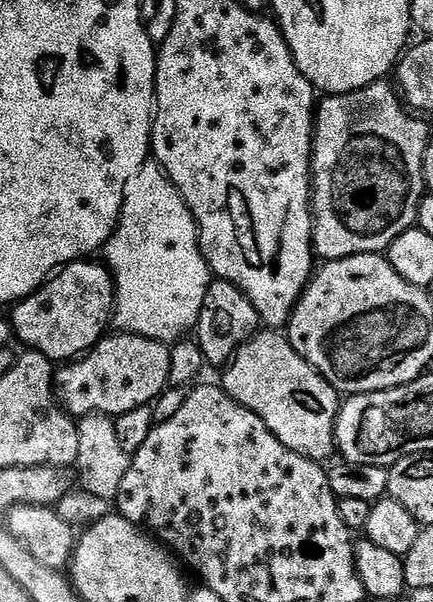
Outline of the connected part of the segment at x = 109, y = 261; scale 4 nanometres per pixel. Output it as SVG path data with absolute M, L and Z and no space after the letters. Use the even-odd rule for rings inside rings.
M148 162L132 174L132 178L126 180L124 186L124 198L122 199L122 213L118 216L118 226L110 236L104 249L104 263L110 269L110 275L114 279L114 314L112 324L119 333L132 336L143 336L149 340L159 340L164 345L177 342L187 334L193 333L198 326L200 318L200 306L204 306L204 294L208 294L208 286L212 282L210 267L206 265L206 260L202 257L202 247L198 245L198 224L194 220L194 215L188 210L184 198L176 190L173 182L167 178L166 171L156 162Z

